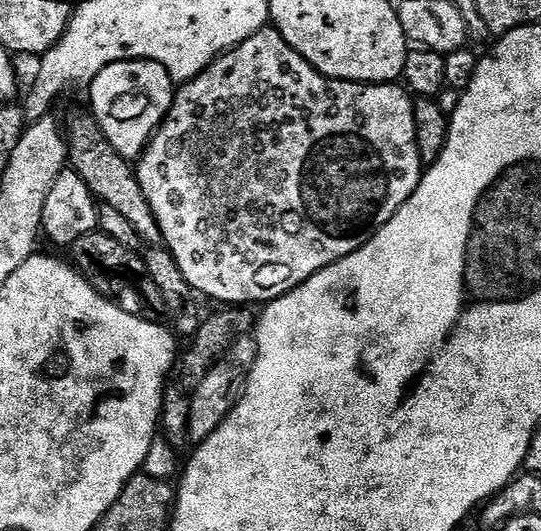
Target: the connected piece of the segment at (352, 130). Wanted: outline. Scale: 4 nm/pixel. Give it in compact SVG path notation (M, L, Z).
M273 28L253 34L235 50L218 58L199 78L185 83L177 91L170 115L136 166L140 188L155 214L165 247L173 255L180 272L184 272L184 280L188 280L190 287L203 299L215 298L222 302L218 304L269 304L303 286L312 275L361 250L394 219L398 209L414 195L422 180L424 163L418 151L414 103L415 99L398 84L363 84L325 78Z

